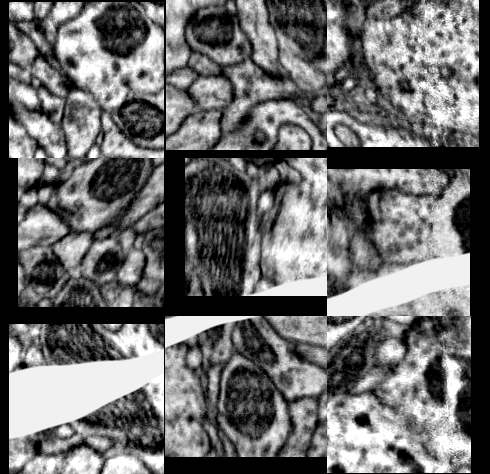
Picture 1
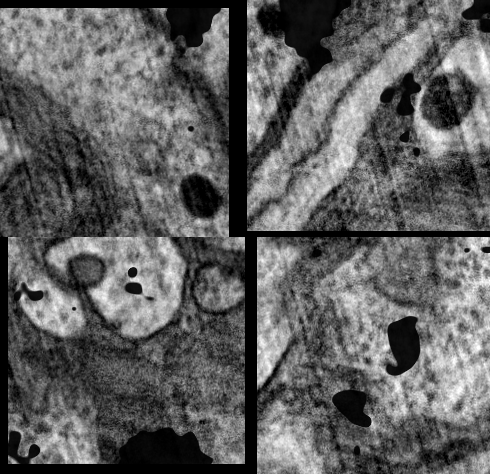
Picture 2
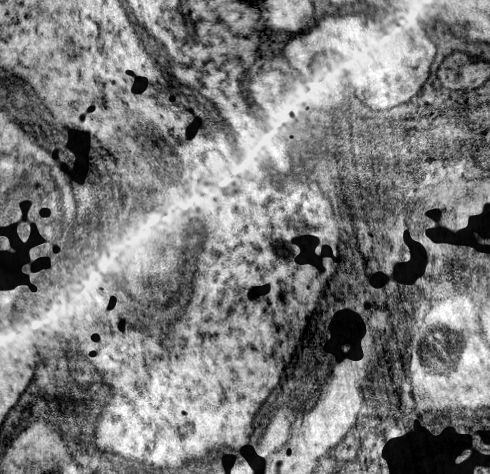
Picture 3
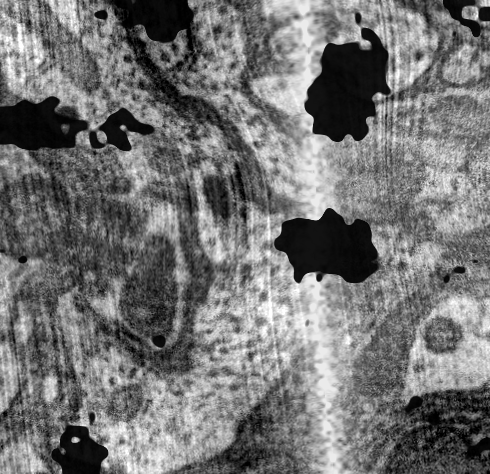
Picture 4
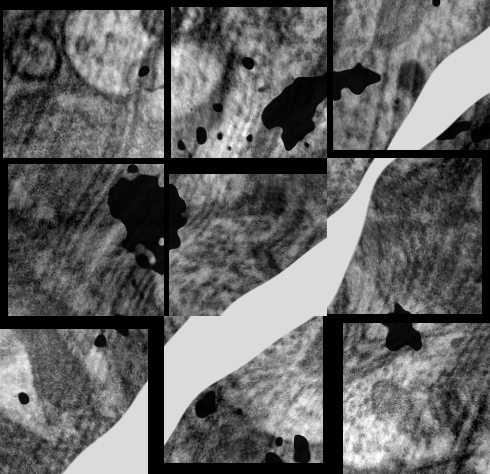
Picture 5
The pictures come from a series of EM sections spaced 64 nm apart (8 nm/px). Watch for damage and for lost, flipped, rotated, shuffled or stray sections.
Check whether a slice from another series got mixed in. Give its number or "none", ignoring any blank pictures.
1

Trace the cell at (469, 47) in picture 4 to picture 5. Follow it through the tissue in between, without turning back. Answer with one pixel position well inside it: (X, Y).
(34, 57)

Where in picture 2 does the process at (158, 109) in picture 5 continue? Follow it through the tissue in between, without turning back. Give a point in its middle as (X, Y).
(61, 314)

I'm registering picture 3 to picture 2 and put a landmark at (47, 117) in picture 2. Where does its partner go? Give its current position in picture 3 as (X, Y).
(56, 110)

